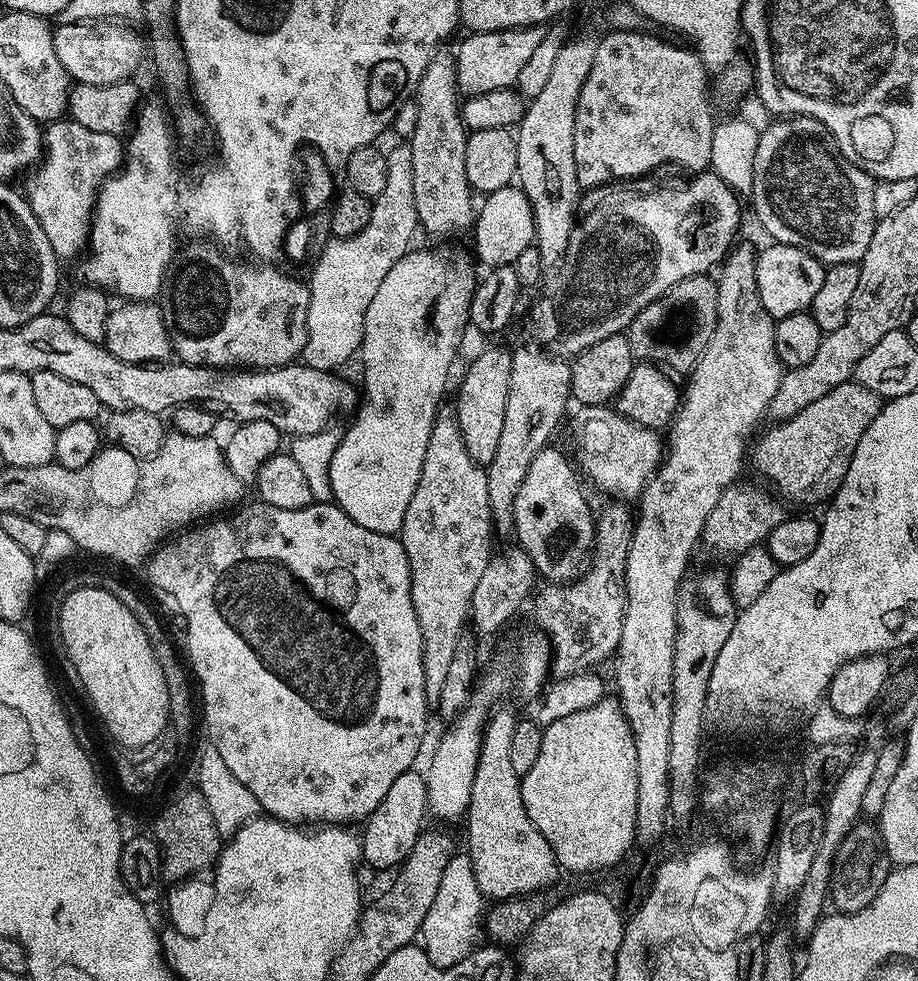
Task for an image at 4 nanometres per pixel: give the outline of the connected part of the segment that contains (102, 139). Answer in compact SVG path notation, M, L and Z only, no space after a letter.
M71 118L51 121L43 129L43 134L44 155L28 180L26 199L54 254L57 258L65 258L85 247L92 209L96 206L96 193L109 176L120 171L126 148L120 136L86 130L86 126L78 126L78 122Z

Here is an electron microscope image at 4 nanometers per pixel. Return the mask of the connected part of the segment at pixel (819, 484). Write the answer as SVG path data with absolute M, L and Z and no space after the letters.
M855 382L834 386L830 394L822 394L806 410L798 410L788 420L773 423L773 428L757 442L756 449L753 452L751 449L750 464L773 484L771 487L781 501L789 505L823 505L840 489L850 458L881 407L881 397L866 390L866 386Z

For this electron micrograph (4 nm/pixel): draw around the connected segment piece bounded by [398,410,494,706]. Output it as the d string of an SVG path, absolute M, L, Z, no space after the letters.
M437 411L436 421L430 432L430 442L426 446L426 458L422 462L422 478L418 478L414 498L410 498L406 518L398 533L398 538L406 550L406 558L410 562L412 601L418 614L418 624L422 626L426 694L428 703L432 706L440 703L450 661L454 658L454 650L458 650L458 638L462 638L470 624L474 590L477 589L478 581L494 555L490 490L486 490L488 473L479 462L470 458L470 450L466 450L466 442L462 438L455 411L444 411Z

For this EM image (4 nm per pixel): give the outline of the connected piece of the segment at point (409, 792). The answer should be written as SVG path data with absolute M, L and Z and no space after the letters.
M409 770L398 774L394 778L394 783L390 785L390 790L382 802L368 815L366 823L362 828L362 860L365 865L369 864L372 868L392 868L403 864L404 859L414 850L414 842L418 842L421 832L426 827L424 816L429 815L428 811L428 781L423 771Z

